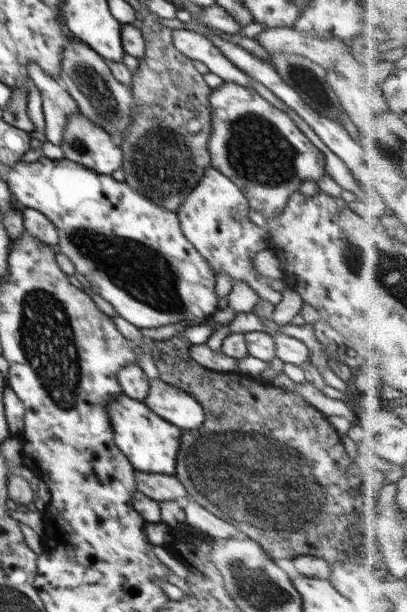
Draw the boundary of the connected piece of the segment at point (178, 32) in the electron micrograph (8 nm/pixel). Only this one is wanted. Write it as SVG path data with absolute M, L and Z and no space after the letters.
M186 28L172 30L173 46L192 61L198 60L224 82L236 82L240 86L252 86L245 71L227 60L222 52L204 35Z

